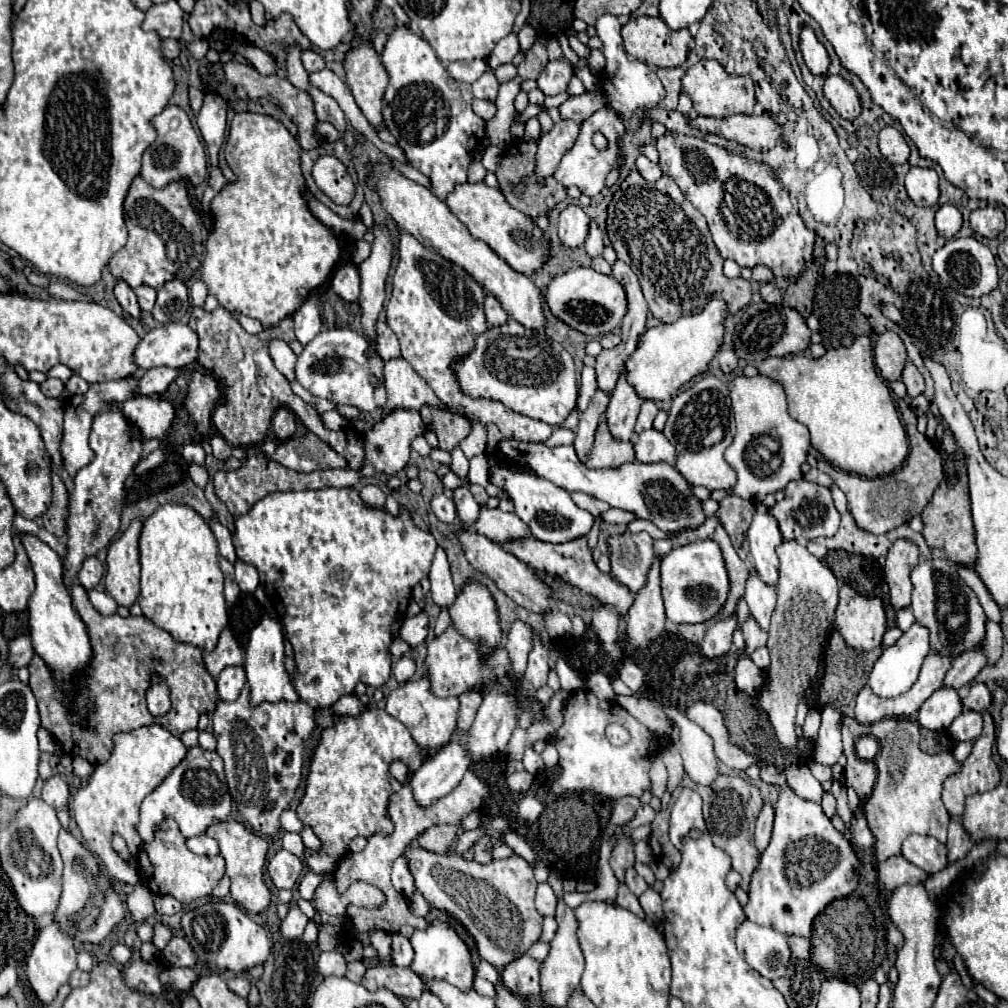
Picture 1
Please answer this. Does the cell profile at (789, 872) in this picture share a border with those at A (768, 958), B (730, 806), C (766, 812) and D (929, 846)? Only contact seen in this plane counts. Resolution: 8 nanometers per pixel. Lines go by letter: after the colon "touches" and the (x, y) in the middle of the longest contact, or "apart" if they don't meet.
A: touches (766, 926)
B: touches (754, 870)
C: touches (772, 829)
D: apart

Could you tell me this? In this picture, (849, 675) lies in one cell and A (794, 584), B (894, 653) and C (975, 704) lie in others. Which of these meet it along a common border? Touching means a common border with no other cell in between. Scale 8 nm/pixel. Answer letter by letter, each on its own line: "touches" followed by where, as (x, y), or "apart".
A: touches (826, 642)
B: touches (873, 665)
C: apart

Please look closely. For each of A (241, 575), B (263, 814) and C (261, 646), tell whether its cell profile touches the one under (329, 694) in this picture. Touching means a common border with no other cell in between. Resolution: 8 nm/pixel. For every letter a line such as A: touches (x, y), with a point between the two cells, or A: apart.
A: touches (254, 567)
B: touches (307, 703)
C: touches (294, 686)

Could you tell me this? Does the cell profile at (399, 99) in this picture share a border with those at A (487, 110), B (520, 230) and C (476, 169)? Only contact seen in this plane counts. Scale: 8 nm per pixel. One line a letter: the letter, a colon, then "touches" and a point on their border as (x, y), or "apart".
A: touches (476, 113)
B: touches (453, 187)
C: touches (467, 169)

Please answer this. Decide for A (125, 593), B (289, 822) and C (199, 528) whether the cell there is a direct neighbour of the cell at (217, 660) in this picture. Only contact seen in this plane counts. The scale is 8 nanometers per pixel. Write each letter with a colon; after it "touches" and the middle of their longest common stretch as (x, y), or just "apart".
A: apart
B: apart
C: touches (216, 640)

